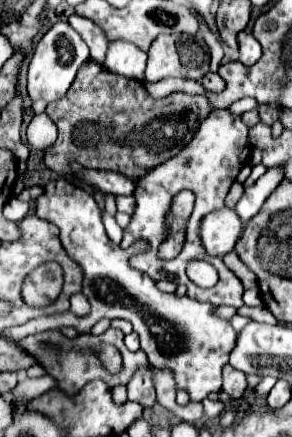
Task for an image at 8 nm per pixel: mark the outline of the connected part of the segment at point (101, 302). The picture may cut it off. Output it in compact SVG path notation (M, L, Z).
M57 179L45 185L45 193L35 201L37 215L45 215L45 221L55 223L61 229L61 243L67 247L71 259L83 271L81 293L89 299L91 311L85 317L71 317L69 325L81 333L103 317L127 319L133 331L143 339L143 351L149 363L159 371L173 371L177 391L187 391L191 401L203 401L209 393L221 391L221 369L229 361L229 353L235 347L237 331L227 319L213 313L211 303L177 297L175 293L163 293L155 287L155 281L145 273L129 265L129 249L115 245L101 223L101 209L95 199L81 187L67 179Z

